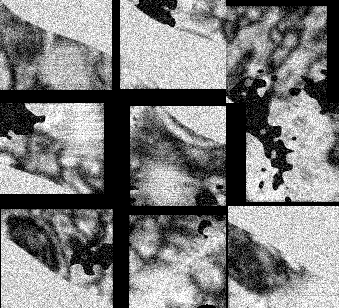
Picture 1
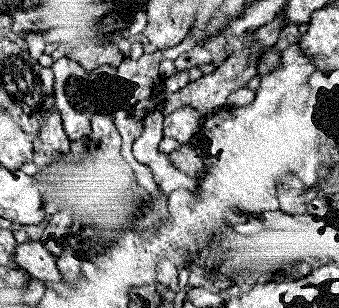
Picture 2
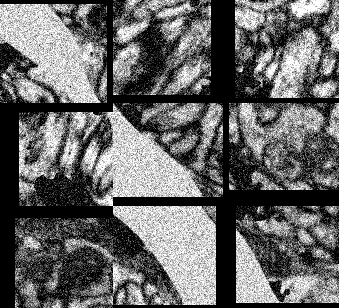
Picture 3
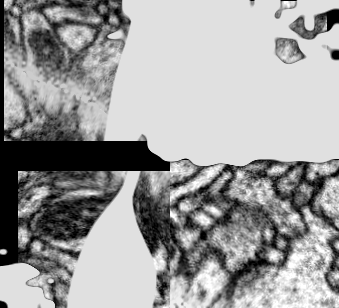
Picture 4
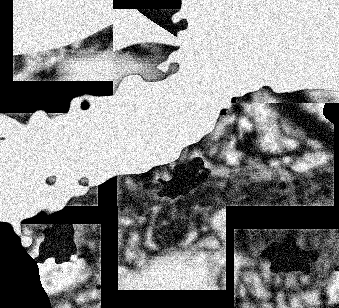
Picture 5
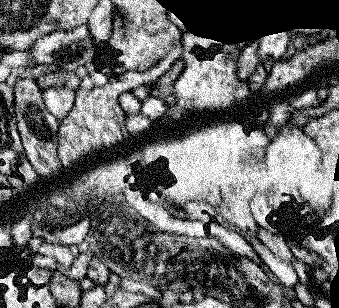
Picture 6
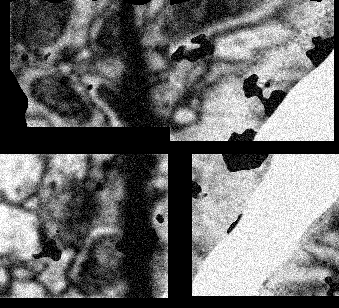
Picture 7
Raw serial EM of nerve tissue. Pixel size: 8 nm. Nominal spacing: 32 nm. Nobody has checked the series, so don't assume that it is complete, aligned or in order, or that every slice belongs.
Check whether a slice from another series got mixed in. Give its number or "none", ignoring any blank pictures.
none

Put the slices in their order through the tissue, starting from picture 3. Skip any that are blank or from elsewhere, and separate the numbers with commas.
3, 5, 7, 2, 4, 6, 1

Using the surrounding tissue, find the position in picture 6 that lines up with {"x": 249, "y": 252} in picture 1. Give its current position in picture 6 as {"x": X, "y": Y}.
{"x": 237, "y": 268}

